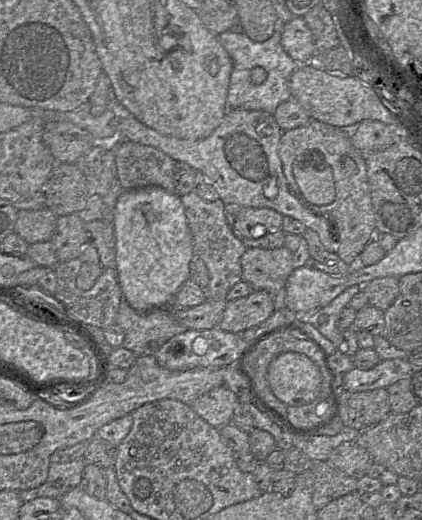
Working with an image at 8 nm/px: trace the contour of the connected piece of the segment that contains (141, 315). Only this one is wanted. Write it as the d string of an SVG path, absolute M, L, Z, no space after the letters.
M124 299L119 306L116 324L125 334L122 347L137 357L159 348L175 335L188 330L176 321L169 307L138 312Z

